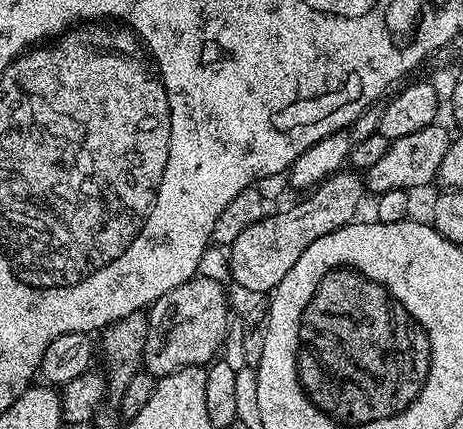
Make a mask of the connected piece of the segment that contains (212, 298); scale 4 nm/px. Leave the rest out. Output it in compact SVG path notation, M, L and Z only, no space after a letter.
M195 276L190 281L180 284L180 288L172 288L154 305L149 307L148 336L144 340L144 352L142 353L142 366L145 373L153 374L155 379L160 379L166 374L176 372L180 368L189 366L205 367L219 357L218 349L226 338L226 329L230 326L230 306L226 303L227 287L221 282Z

